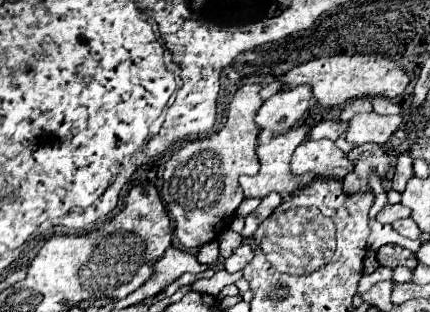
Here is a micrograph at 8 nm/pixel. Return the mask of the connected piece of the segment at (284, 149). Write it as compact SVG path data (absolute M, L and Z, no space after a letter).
M301 124L301 126L295 126L293 130L289 132L283 132L283 134L277 134L273 136L271 142L267 144L261 144L257 148L257 156L259 156L259 162L261 162L261 170L257 176L239 176L239 186L243 188L245 196L251 198L251 196L257 196L257 198L263 198L271 192L277 192L277 194L291 194L295 192L297 188L303 188L303 186L309 186L309 182L313 182L313 172L307 172L303 176L295 176L291 170L289 170L289 160L291 160L291 154L295 152L295 148L305 140L305 136L309 134L311 126L309 124Z

